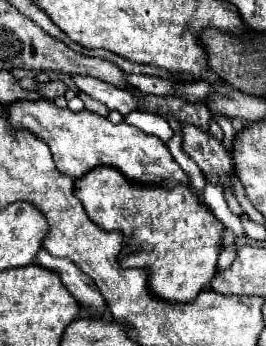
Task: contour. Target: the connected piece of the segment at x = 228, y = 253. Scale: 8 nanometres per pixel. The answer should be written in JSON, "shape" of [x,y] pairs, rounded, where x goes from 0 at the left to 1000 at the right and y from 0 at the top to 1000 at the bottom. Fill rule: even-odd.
{"shape":[[[880,711],[835,717],[835,728],[827,728],[827,740],[820,740],[820,775],[812,775],[812,792],[820,792],[827,780],[850,780],[850,775],[872,763],[880,740],[887,740],[887,717],[880,717]]]}

